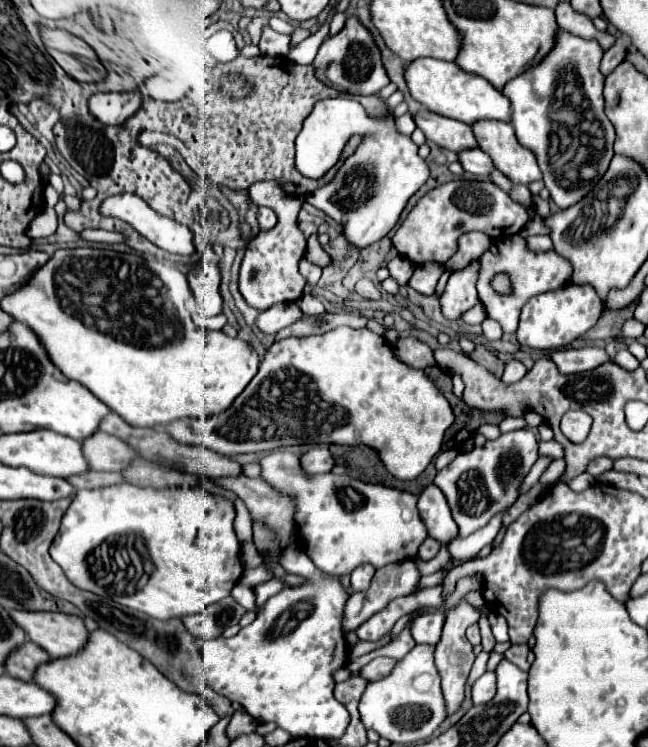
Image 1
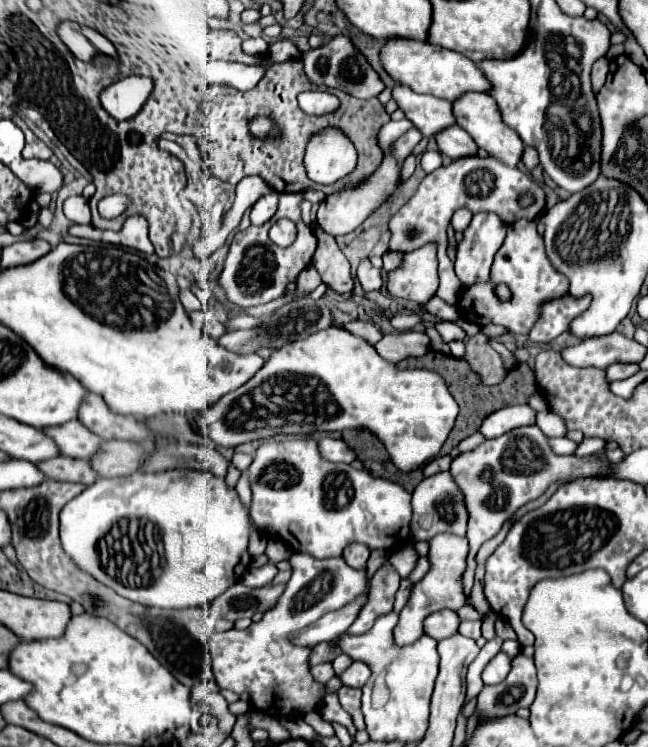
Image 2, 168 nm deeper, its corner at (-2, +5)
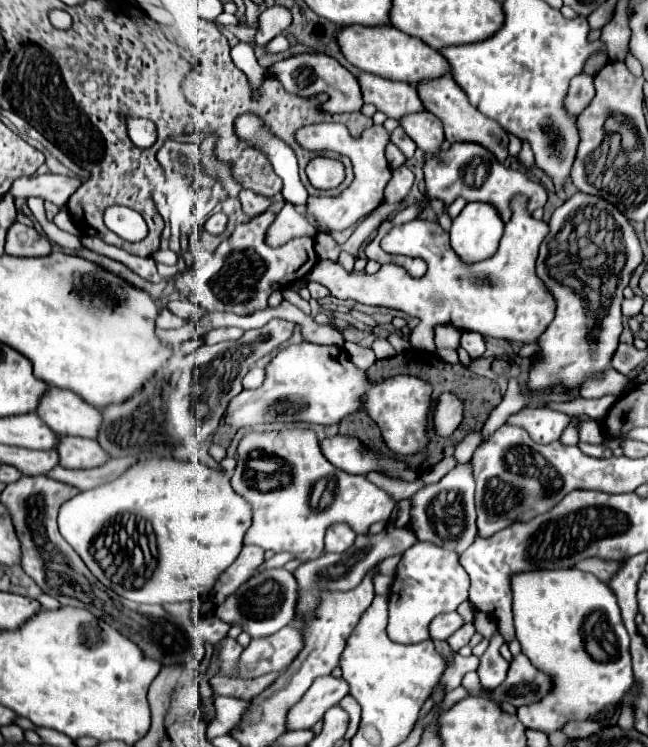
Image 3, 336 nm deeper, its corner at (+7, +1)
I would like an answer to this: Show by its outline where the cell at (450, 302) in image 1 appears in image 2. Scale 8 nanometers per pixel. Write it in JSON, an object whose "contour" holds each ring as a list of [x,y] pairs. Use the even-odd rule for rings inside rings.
{"contour":[[[494,213],[474,215],[470,227],[464,231],[464,241],[458,245],[454,263],[462,289],[490,279],[492,257],[500,249],[504,237],[506,225]]]}

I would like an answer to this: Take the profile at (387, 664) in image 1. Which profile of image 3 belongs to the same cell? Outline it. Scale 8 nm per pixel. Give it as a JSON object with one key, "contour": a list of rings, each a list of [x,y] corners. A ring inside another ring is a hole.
{"contour":[[[331,675],[319,677],[309,691],[303,695],[303,699],[287,713],[285,729],[297,731],[297,729],[309,729],[317,721],[323,719],[325,711],[341,701],[349,693],[349,685],[345,679],[335,679]]]}

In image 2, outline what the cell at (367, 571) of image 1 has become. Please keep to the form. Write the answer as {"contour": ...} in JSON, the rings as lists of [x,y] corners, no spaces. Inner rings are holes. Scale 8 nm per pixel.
{"contour":[[[348,545],[344,555],[346,563],[354,569],[366,569],[366,563],[368,563],[368,557],[370,557],[370,549],[366,545]]]}

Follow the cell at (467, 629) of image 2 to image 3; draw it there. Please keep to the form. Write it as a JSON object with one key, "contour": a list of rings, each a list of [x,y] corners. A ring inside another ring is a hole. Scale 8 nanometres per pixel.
{"contour":[[[465,623],[461,629],[457,629],[457,631],[447,639],[447,643],[451,645],[453,651],[459,651],[461,647],[465,647],[465,645],[469,643],[469,639],[473,637],[473,633],[475,633],[473,623]]]}

